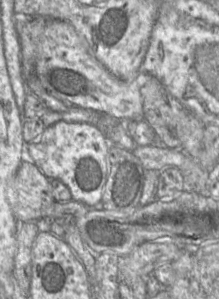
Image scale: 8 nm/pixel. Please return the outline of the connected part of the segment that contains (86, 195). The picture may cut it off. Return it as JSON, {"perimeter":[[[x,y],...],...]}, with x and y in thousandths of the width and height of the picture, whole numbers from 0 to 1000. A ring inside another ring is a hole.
{"perimeter":[[[274,405],[210,425],[192,452],[114,488],[114,522],[142,535],[219,599],[283,605],[320,635],[329,669],[406,696],[457,686],[489,602],[489,518],[498,472],[434,418]]]}

